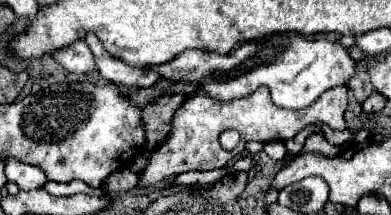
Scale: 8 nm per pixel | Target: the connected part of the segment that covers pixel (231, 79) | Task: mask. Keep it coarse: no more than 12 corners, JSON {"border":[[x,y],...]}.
{"border":[[279,33],[227,55],[185,51],[151,69],[219,101],[269,87],[303,109],[347,85],[337,41]]}

